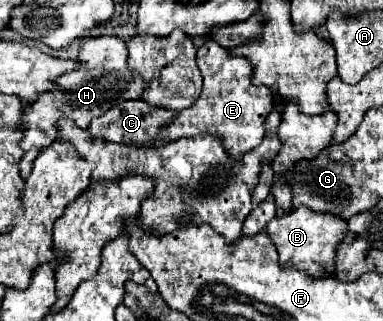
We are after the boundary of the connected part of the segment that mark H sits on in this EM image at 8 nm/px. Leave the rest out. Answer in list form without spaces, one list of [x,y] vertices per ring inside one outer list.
[[[97,36],[81,44],[79,56],[83,66],[71,74],[61,76],[61,88],[65,92],[45,92],[37,102],[29,104],[23,114],[23,140],[21,148],[45,148],[55,142],[55,124],[61,116],[69,116],[79,128],[87,128],[93,116],[107,112],[113,104],[125,100],[137,100],[143,92],[143,80],[127,68],[127,46],[117,36]]]

